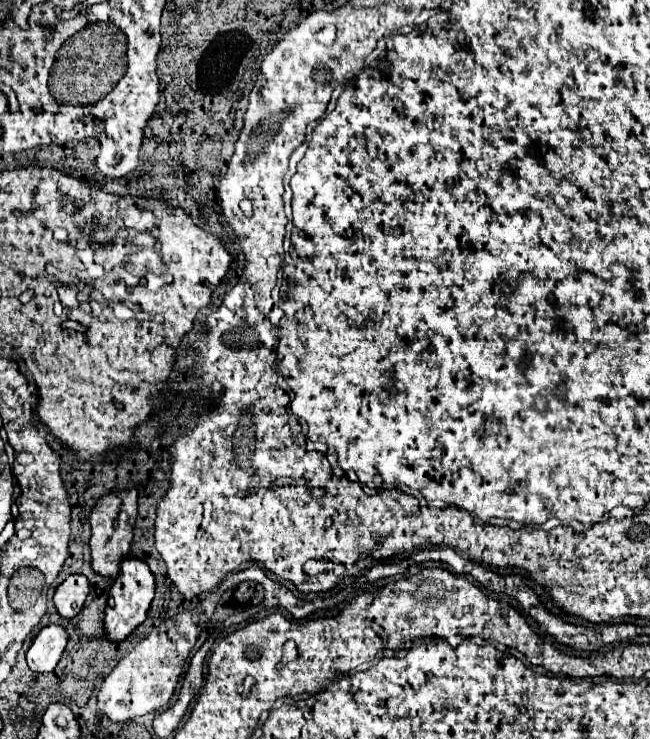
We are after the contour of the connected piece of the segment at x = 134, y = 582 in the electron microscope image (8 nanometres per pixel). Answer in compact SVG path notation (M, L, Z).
M134 555L126 557L120 565L118 577L112 581L110 597L108 597L108 605L106 605L106 635L108 635L108 639L112 639L112 641L126 639L136 629L136 625L140 625L146 619L152 599L154 599L154 575L152 575L150 567L146 565L146 561L142 561Z

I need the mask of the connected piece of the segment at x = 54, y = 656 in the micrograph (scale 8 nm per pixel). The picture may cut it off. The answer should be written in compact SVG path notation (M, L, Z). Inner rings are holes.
M46 625L38 631L38 635L34 637L30 649L26 651L26 661L28 667L36 673L48 673L48 667L52 671L52 667L56 667L64 647L66 647L68 635L64 631L64 627L60 625Z

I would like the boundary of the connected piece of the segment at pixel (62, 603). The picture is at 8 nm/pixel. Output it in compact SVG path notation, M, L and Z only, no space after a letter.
M84 575L66 577L54 591L54 603L62 617L74 617L88 595L88 579Z

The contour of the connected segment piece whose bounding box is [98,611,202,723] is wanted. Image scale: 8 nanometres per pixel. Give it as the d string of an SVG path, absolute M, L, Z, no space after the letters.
M182 611L154 627L154 631L144 637L126 657L122 657L102 681L98 691L100 711L104 711L114 723L124 723L164 707L174 693L178 677L184 673L186 659L200 635L200 629L202 627L194 621L190 611Z

